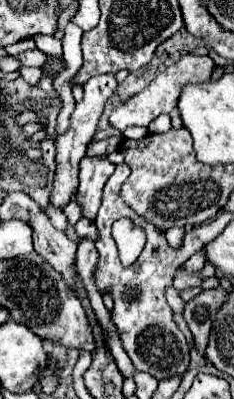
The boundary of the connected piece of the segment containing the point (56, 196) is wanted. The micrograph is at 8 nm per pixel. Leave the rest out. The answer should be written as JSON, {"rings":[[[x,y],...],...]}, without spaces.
{"rings":[[[95,75],[93,79],[87,81],[85,87],[85,97],[81,103],[77,103],[73,115],[71,115],[71,125],[69,131],[61,137],[55,139],[57,145],[57,173],[55,173],[55,183],[53,183],[53,195],[51,195],[51,205],[63,209],[71,197],[71,193],[77,189],[77,173],[79,173],[79,161],[85,157],[85,147],[93,139],[95,129],[99,125],[99,117],[103,115],[107,99],[115,93],[117,81],[115,75]]]}

